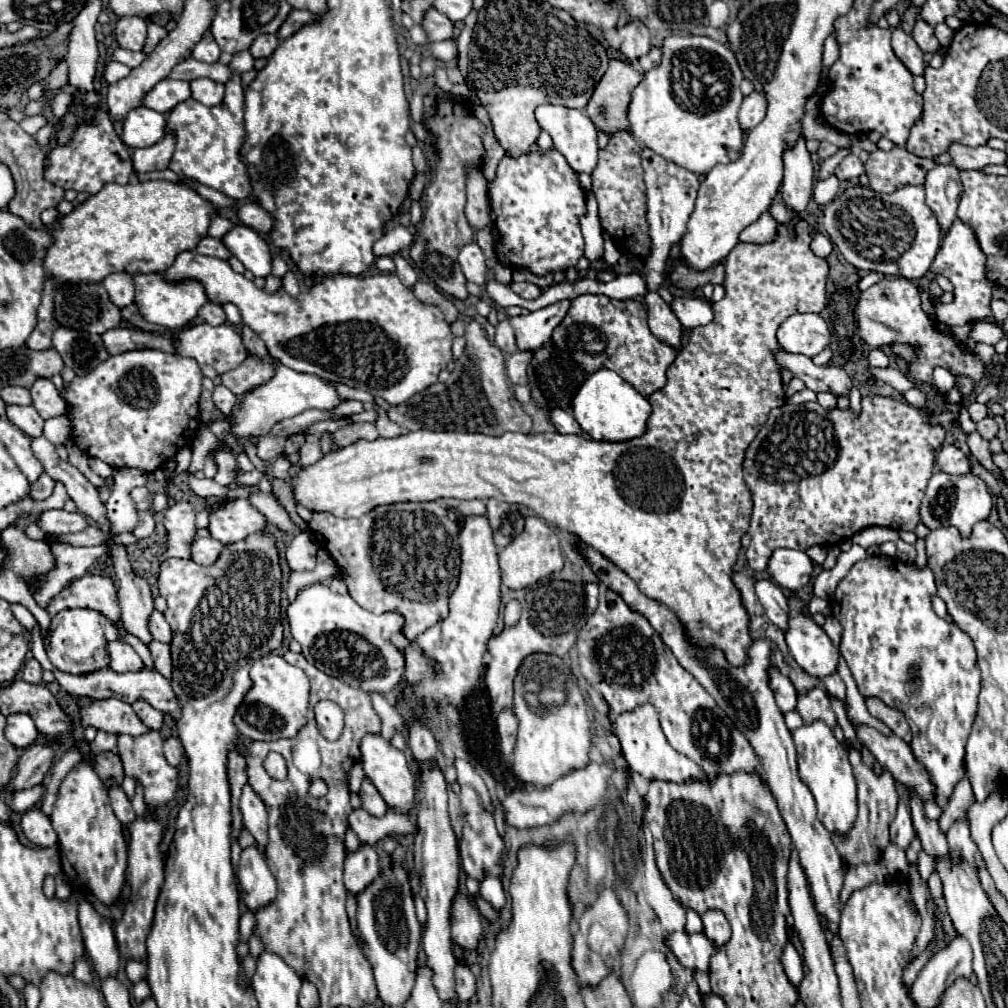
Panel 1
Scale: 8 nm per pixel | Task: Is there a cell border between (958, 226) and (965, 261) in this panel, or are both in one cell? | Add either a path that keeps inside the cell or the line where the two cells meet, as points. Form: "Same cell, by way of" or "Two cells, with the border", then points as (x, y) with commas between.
Same cell, by way of (962, 244)

